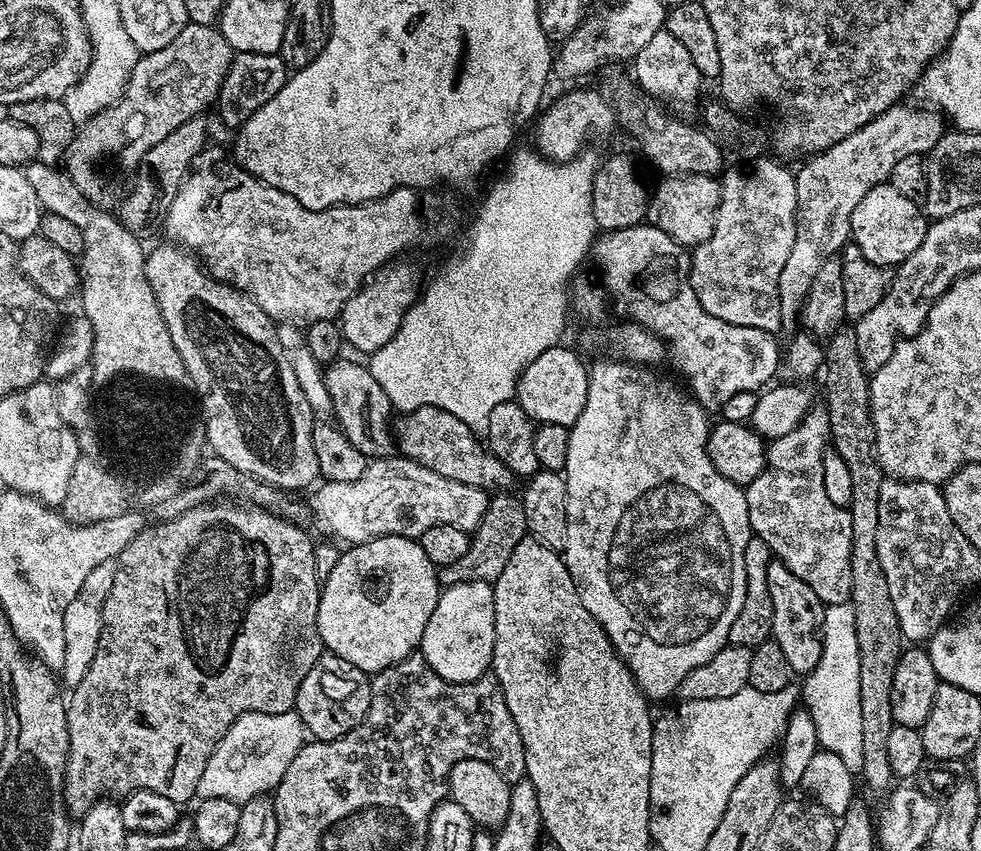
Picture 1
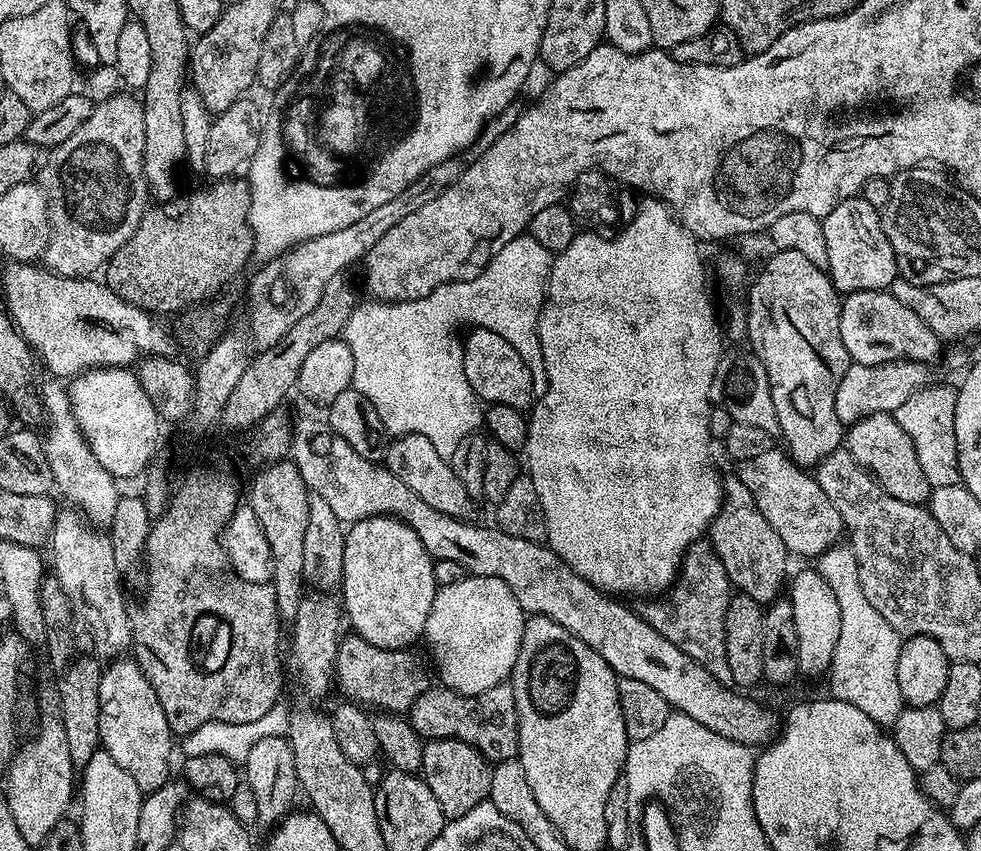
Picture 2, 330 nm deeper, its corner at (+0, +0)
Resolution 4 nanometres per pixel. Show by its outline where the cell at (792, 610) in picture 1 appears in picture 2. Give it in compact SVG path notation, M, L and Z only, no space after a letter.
M739 475L723 477L720 509L712 520L710 539L737 593L767 606L785 591L790 553L782 538L778 538L774 526L762 518L762 510L758 510L750 490L742 486Z

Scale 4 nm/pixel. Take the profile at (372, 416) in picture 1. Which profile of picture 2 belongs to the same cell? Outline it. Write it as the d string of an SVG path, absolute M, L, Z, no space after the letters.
M422 434L395 437L385 451L383 463L395 476L402 478L402 482L406 482L406 486L426 502L426 506L447 516L471 517L468 515L472 512L473 497L468 495L462 482L458 482L458 474L454 474L451 463L438 451L434 442L422 438Z

